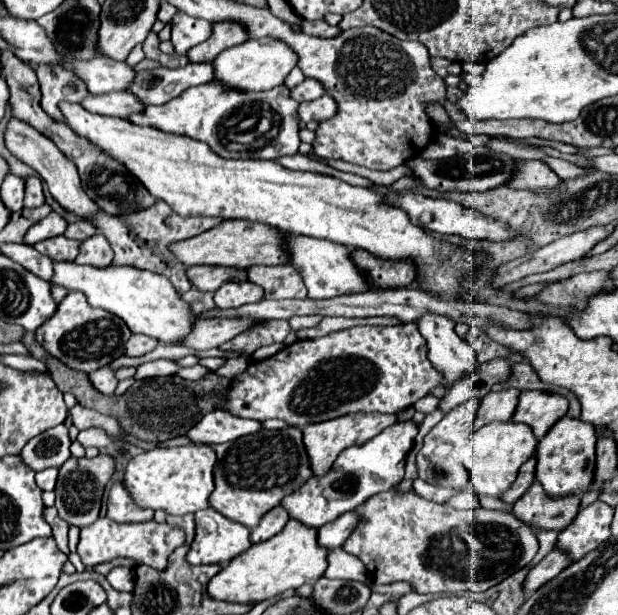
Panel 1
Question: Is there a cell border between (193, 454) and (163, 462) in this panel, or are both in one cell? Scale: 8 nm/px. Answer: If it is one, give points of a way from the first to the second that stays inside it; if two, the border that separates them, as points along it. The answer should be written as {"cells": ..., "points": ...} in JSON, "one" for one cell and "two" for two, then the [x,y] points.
{"cells":"one","points":[[193,449],[187,452]]}

